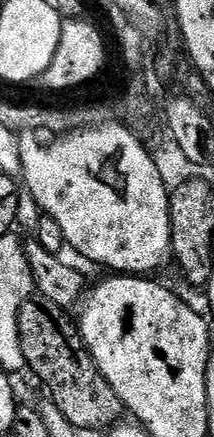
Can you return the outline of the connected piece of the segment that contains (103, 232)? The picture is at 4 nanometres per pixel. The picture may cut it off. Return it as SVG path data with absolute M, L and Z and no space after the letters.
M103 124L94 127L82 127L80 130L69 130L58 135L58 140L50 144L41 144L37 136L21 136L18 139L18 148L21 151L23 184L29 187L28 195L36 202L42 213L59 222L59 230L63 230L66 245L74 248L81 256L86 256L93 264L102 264L105 268L113 268L117 274L153 274L156 268L161 268L165 263L170 263L173 255L173 224L169 221L170 189L166 188L155 162L150 156L150 151L141 142L136 132L129 132L123 124Z

